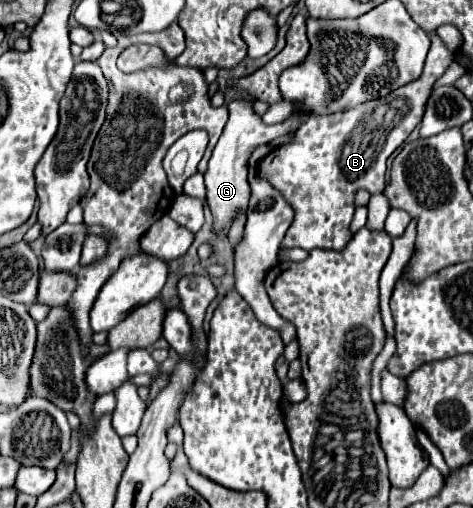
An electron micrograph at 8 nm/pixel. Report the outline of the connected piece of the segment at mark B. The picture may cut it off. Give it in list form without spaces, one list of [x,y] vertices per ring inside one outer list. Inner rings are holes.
[[[430,31],[430,51],[422,75],[392,91],[382,99],[362,103],[344,113],[308,117],[294,133],[294,139],[272,149],[258,165],[258,171],[288,199],[294,207],[294,223],[286,231],[282,247],[344,249],[352,239],[350,223],[354,217],[354,195],[366,189],[370,195],[384,193],[386,161],[408,139],[412,129],[424,117],[424,105],[434,83],[452,63],[452,53],[444,41]]]

